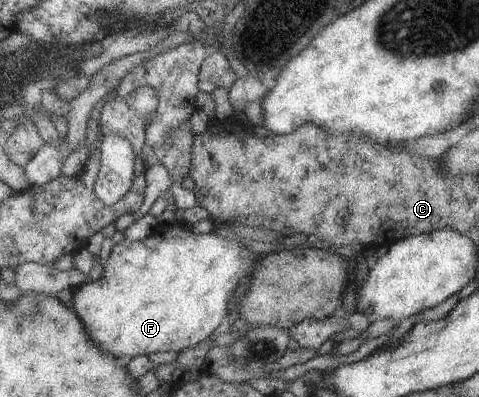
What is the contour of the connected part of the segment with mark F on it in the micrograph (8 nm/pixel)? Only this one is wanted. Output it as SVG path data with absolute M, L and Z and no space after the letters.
M158 223L157 228L143 240L118 241L101 264L101 277L95 283L85 283L71 289L71 309L80 321L87 340L116 360L168 350L179 352L192 349L216 332L215 328L220 326L222 317L230 307L236 284L242 276L251 274L260 258L243 248L240 241L242 239L218 238L211 231L195 234L189 227L170 227L168 223Z

